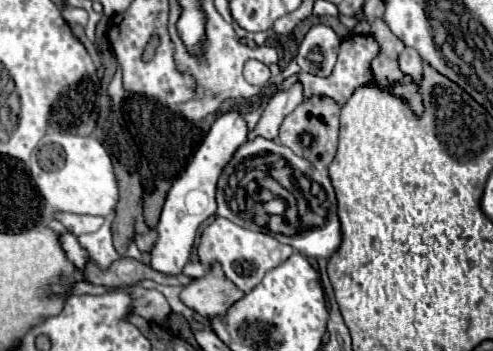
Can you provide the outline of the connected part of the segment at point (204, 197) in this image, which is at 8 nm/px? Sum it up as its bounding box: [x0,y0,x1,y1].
[150,110,248,274]

